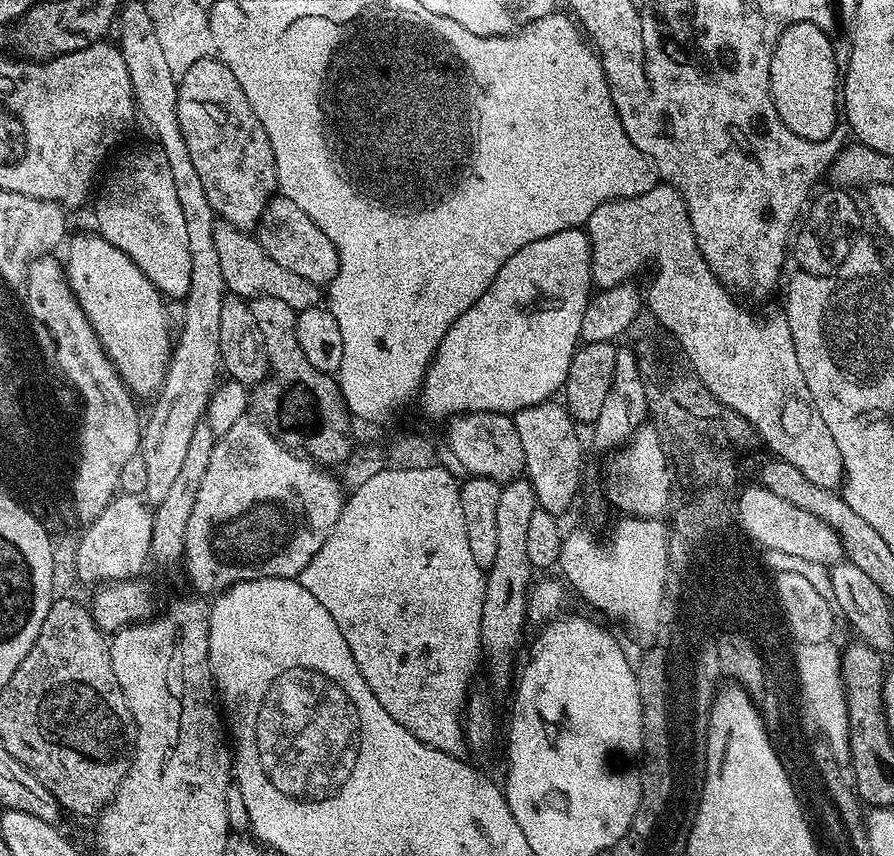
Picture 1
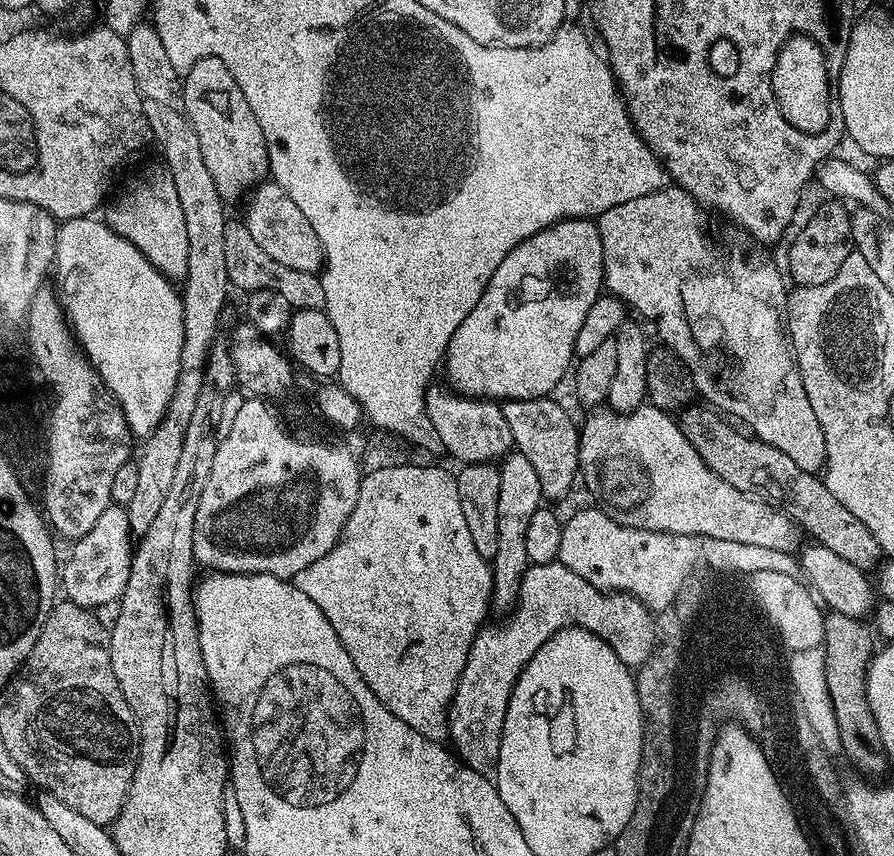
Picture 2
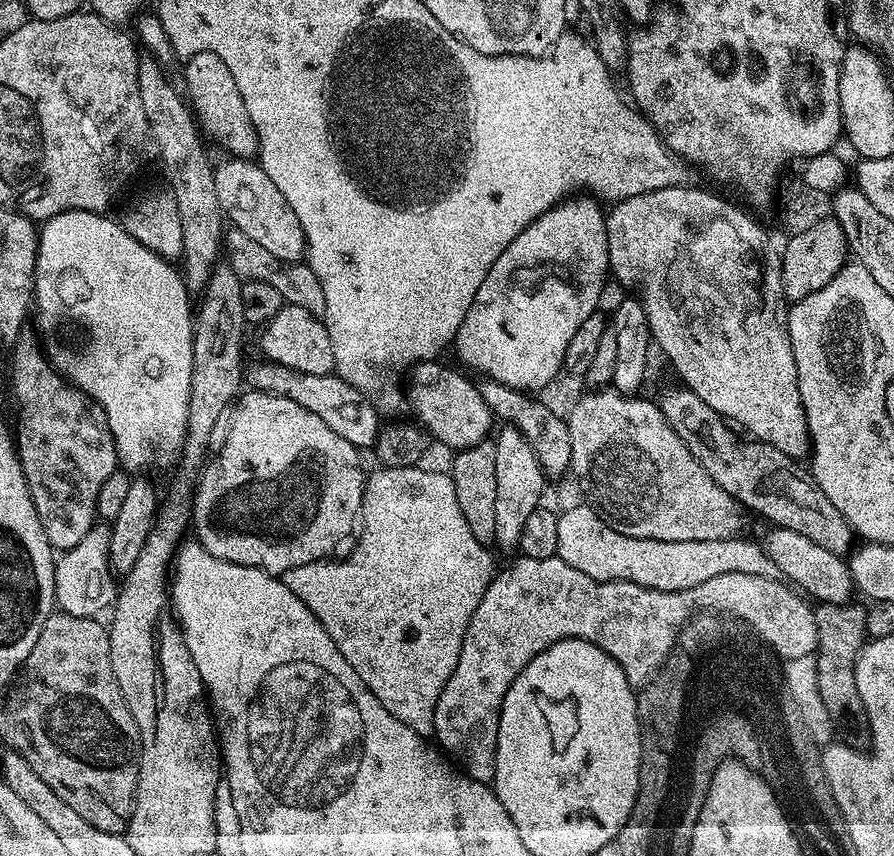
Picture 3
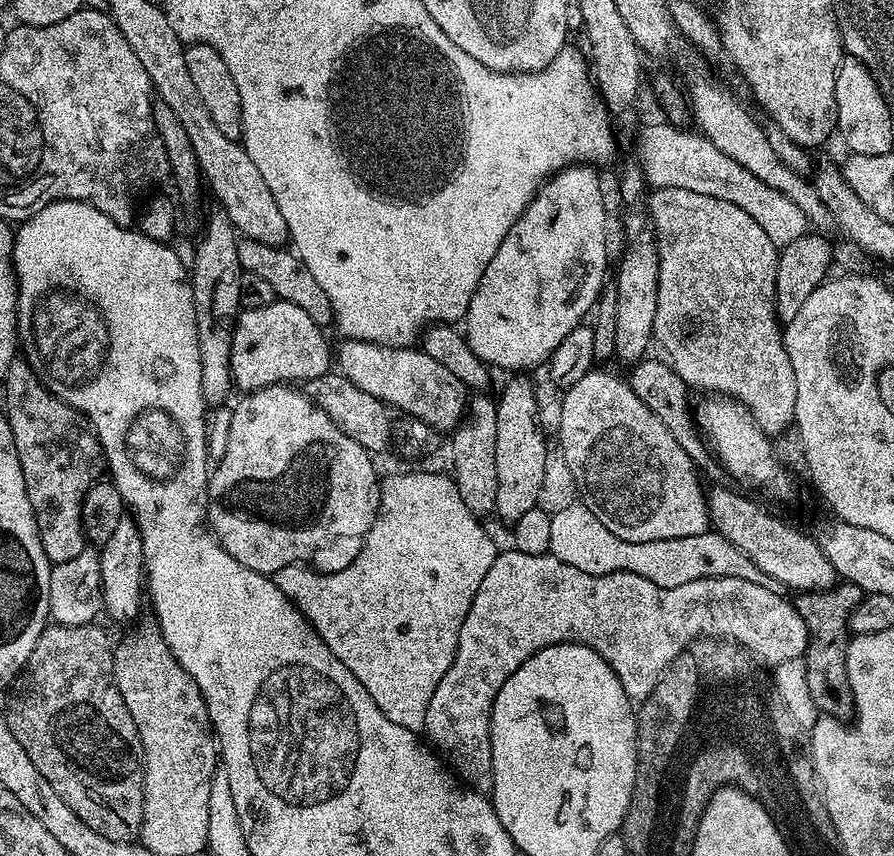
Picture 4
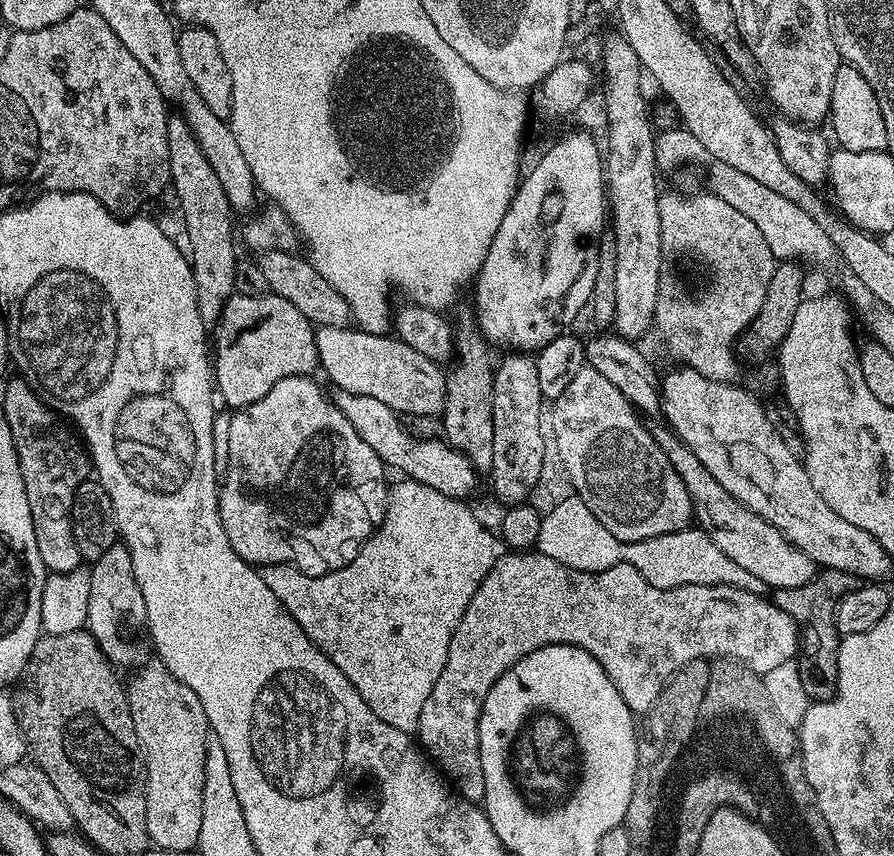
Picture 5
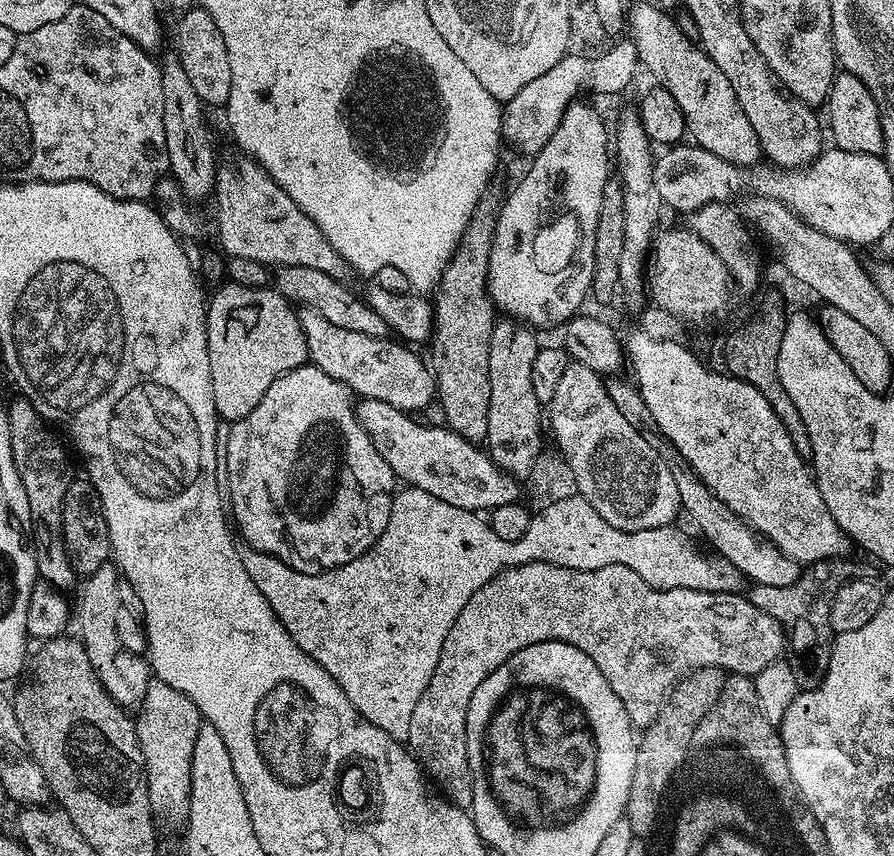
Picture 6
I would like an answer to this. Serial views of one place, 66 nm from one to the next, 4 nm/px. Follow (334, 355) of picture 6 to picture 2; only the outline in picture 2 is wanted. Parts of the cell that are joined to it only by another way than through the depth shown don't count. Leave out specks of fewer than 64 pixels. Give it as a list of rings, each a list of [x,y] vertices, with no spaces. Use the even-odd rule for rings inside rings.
[[[433,383],[424,393],[424,401],[426,415],[430,418],[434,430],[438,430],[438,438],[442,438],[442,446],[447,455],[460,460],[461,465],[491,464],[503,460],[513,451],[510,426],[497,401],[462,396],[451,387],[441,384]]]

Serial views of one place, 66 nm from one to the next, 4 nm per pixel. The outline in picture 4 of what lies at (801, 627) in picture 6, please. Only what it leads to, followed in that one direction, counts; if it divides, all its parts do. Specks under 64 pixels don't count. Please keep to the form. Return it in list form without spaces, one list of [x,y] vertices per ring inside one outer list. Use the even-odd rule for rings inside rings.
[[[847,582],[837,583],[820,591],[801,591],[794,603],[802,622],[806,622],[808,648],[803,654],[806,666],[806,682],[810,685],[810,694],[814,697],[817,709],[821,713],[844,718],[853,711],[852,691],[846,674],[846,654],[850,631],[848,615],[854,606],[865,596],[861,588]]]

